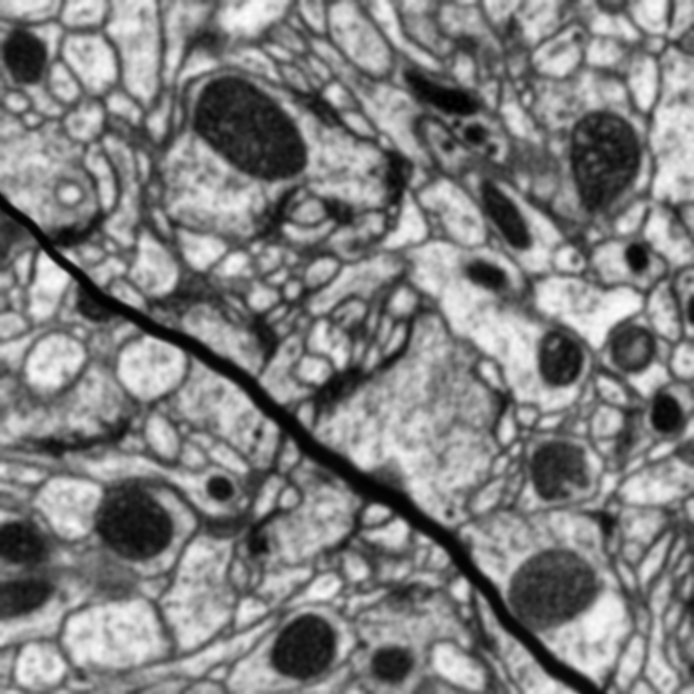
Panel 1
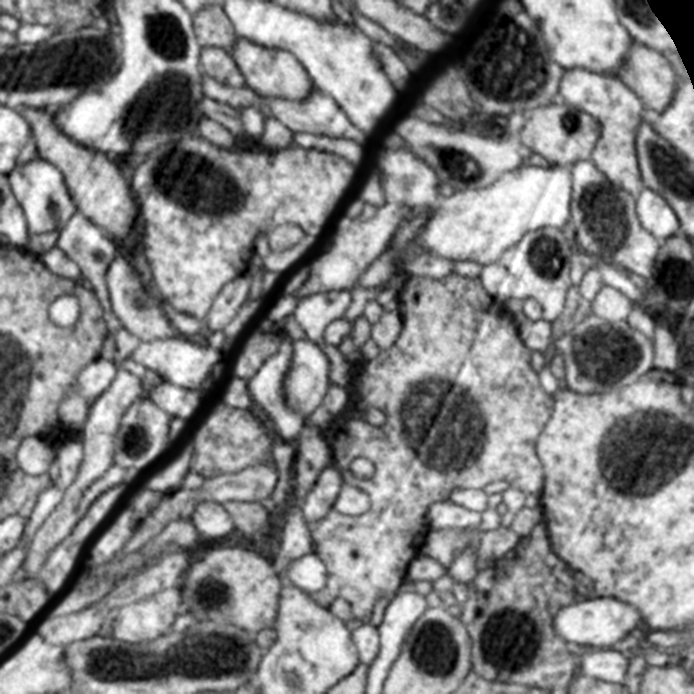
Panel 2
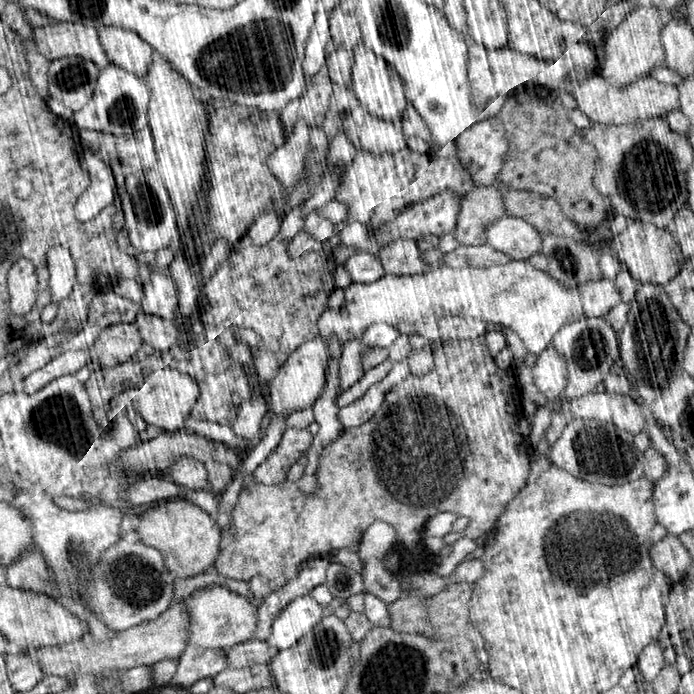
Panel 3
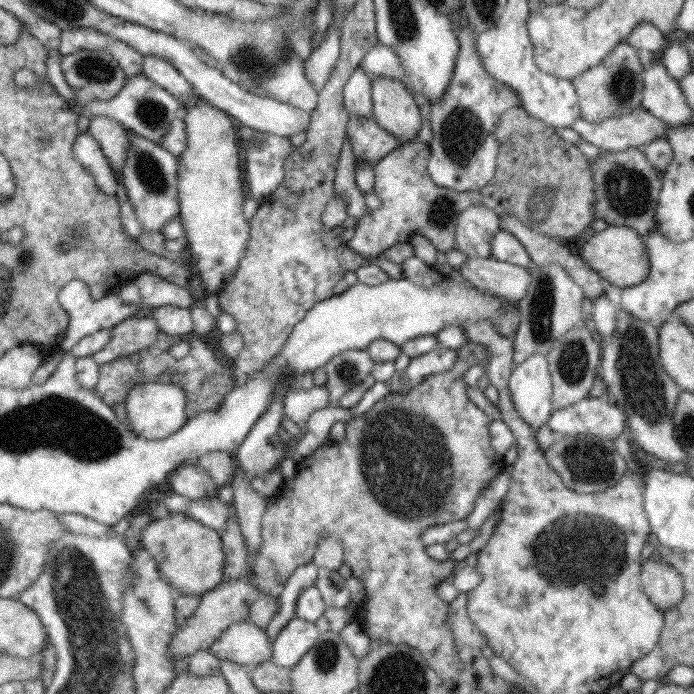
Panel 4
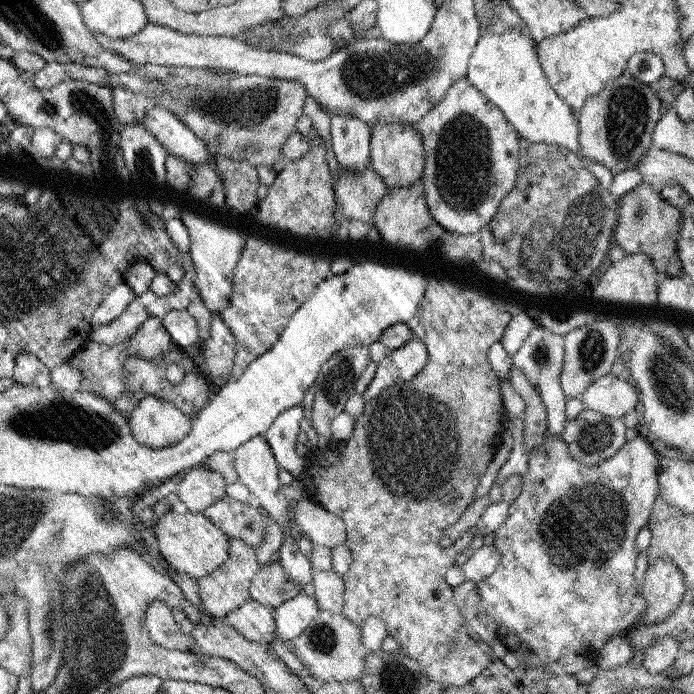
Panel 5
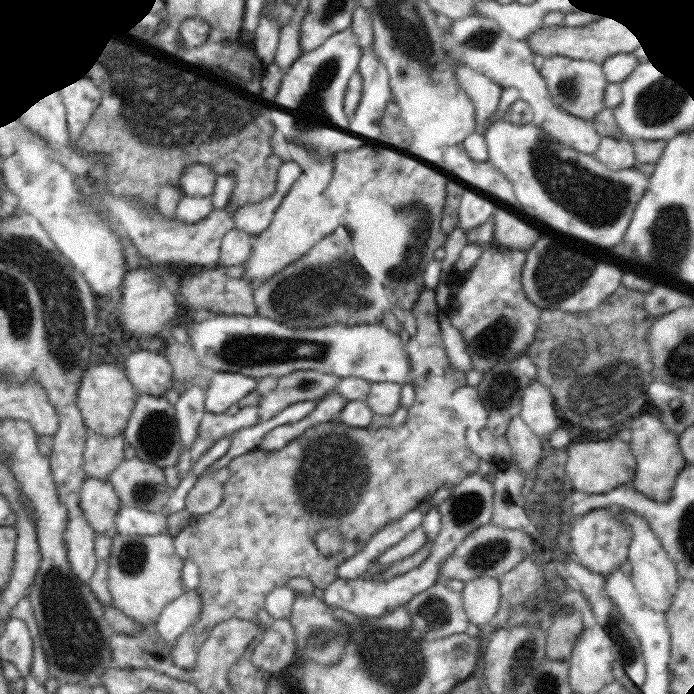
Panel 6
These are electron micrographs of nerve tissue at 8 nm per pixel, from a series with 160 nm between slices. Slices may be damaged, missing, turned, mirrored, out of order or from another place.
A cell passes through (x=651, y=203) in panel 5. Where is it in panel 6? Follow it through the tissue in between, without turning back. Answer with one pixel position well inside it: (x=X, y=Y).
(x=658, y=461)

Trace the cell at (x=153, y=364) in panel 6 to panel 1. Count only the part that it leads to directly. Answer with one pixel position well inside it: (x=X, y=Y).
(x=164, y=441)

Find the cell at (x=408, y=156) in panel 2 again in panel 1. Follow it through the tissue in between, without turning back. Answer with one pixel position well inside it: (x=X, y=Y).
(x=463, y=222)

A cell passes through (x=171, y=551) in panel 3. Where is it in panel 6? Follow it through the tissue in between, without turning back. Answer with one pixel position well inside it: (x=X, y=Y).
(x=105, y=398)

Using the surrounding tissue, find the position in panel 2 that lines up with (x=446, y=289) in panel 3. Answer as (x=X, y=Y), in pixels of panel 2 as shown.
(x=394, y=258)

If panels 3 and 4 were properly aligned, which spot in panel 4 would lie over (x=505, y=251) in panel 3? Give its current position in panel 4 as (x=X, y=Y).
(x=488, y=255)

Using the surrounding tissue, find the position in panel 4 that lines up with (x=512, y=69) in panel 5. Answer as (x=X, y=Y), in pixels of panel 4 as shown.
(x=506, y=61)

